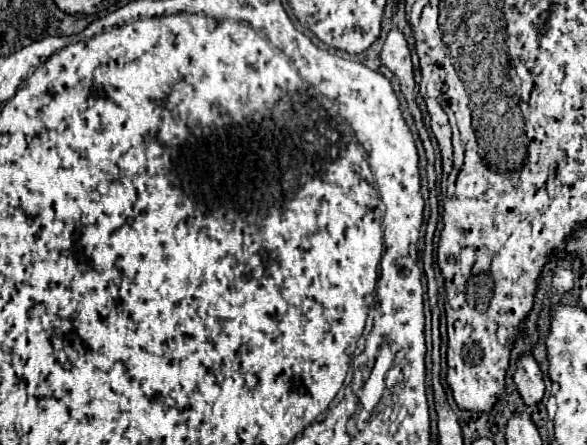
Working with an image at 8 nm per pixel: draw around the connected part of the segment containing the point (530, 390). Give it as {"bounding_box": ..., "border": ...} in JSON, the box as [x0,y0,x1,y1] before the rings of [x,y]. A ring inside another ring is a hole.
{"bounding_box":[514,352,544,406],"border":[[[524,352],[518,356],[514,382],[518,386],[518,392],[524,400],[524,404],[530,406],[530,404],[538,404],[542,400],[542,396],[544,396],[542,370],[530,352]]]}

